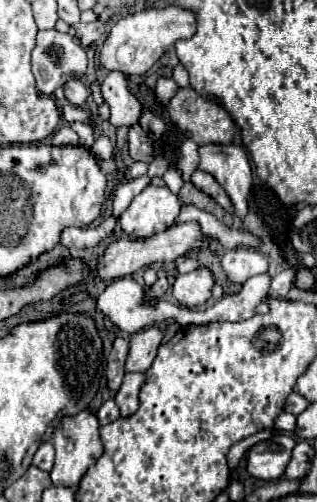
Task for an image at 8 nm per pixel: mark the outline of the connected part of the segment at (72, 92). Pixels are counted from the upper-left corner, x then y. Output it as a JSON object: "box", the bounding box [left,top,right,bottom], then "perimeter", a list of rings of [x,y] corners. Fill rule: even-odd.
{"box":[65,79,87,105],"perimeter":[[[71,79],[69,83],[65,83],[65,97],[73,103],[73,105],[83,105],[87,99],[87,87],[79,81],[79,79]]]}

